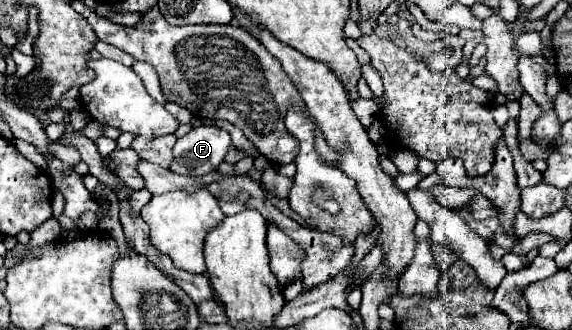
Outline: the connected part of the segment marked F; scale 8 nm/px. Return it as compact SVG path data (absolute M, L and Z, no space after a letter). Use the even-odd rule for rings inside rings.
M193 127L185 137L177 139L173 145L175 163L171 171L189 177L201 177L217 169L229 151L231 139L229 133L217 127Z

